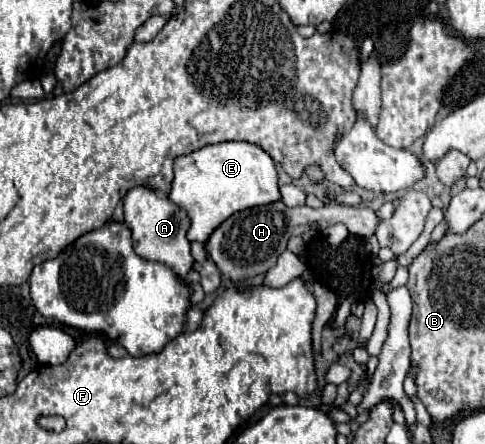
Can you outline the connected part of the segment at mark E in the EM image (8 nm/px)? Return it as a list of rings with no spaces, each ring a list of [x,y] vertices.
[[[227,141],[207,145],[175,161],[175,179],[169,193],[171,201],[187,209],[191,219],[189,239],[207,241],[207,237],[227,217],[247,207],[269,205],[281,199],[277,187],[277,169],[269,153],[247,141]]]

